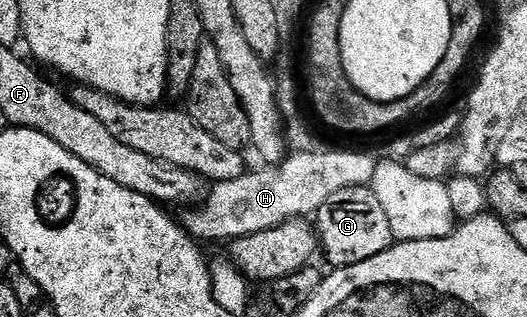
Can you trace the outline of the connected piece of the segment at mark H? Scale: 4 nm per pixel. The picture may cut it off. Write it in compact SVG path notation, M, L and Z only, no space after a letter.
M322 150L319 153L292 153L278 166L265 166L255 172L249 170L235 180L212 183L208 187L207 197L197 204L202 206L186 212L183 225L194 240L225 244L235 238L281 226L293 218L316 215L318 208L335 192L370 185L375 166L374 158L359 152Z

